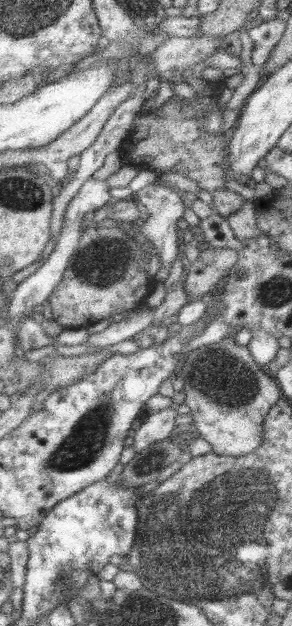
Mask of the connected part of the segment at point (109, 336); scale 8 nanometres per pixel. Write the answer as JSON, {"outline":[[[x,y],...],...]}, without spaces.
{"outline":[[[145,309],[142,313],[136,316],[129,316],[118,322],[110,323],[105,326],[103,331],[89,334],[86,340],[86,345],[93,347],[96,350],[102,350],[109,345],[115,345],[119,341],[131,339],[135,334],[144,331],[152,321],[154,309]]]}

